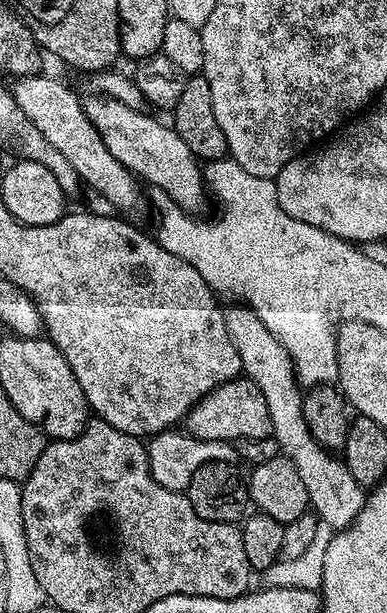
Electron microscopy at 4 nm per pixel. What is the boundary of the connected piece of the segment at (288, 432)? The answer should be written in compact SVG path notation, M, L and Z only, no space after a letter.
M238 304L235 307L235 310L225 311L228 336L232 344L236 344L236 352L240 352L242 374L256 384L260 392L264 392L271 437L277 440L279 453L292 460L300 480L304 481L304 488L308 490L310 505L319 521L334 530L346 529L363 510L365 489L356 484L345 461L328 453L311 435L303 416L303 391L290 354L245 305Z

